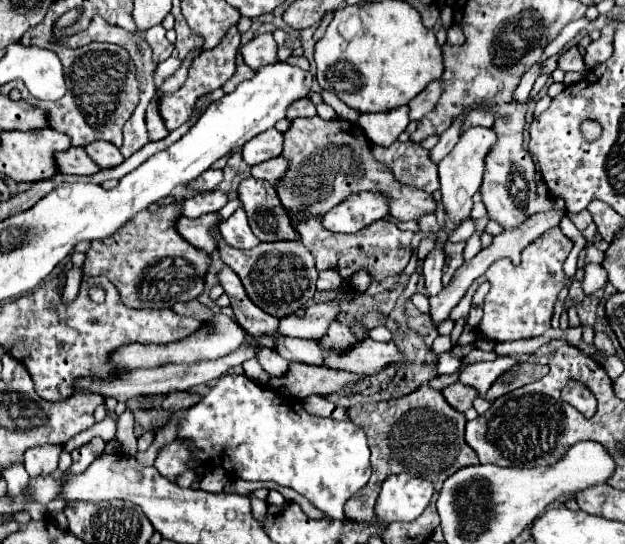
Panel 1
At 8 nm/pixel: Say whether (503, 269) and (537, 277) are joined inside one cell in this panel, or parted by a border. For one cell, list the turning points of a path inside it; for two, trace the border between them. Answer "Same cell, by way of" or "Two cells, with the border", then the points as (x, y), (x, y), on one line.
Same cell, by way of (521, 276)

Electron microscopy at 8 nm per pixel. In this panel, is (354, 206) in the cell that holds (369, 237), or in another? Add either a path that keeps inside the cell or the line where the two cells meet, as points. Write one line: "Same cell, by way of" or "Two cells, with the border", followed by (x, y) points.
Two cells, with the border (321, 217), (324, 228), (339, 235), (357, 234), (370, 226), (370, 224), (376, 222), (376, 220), (386, 219)

